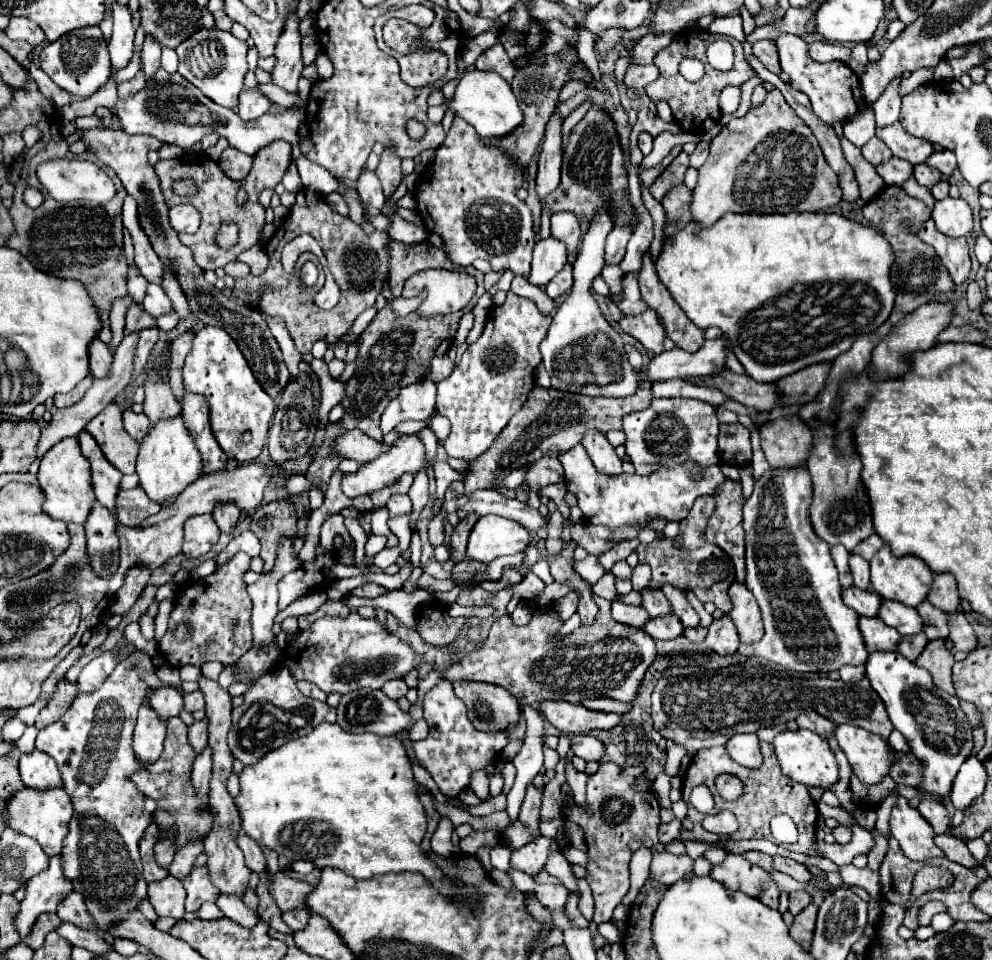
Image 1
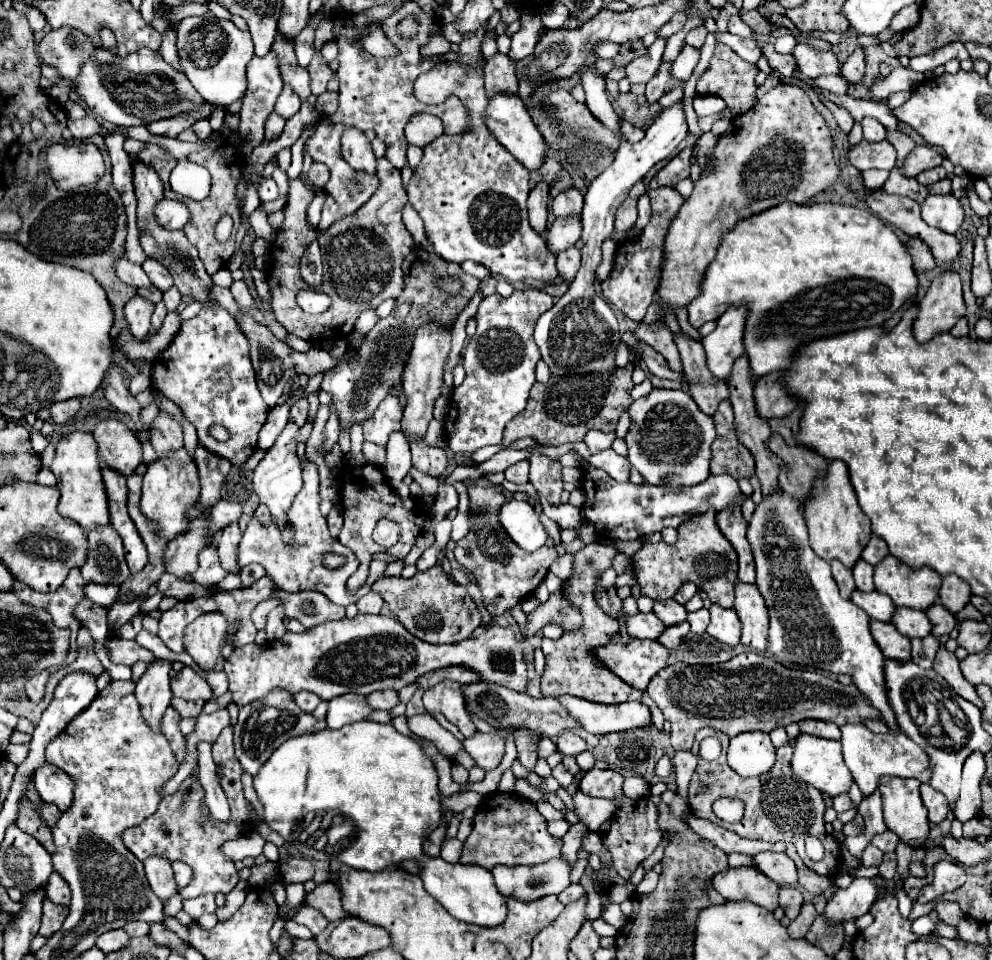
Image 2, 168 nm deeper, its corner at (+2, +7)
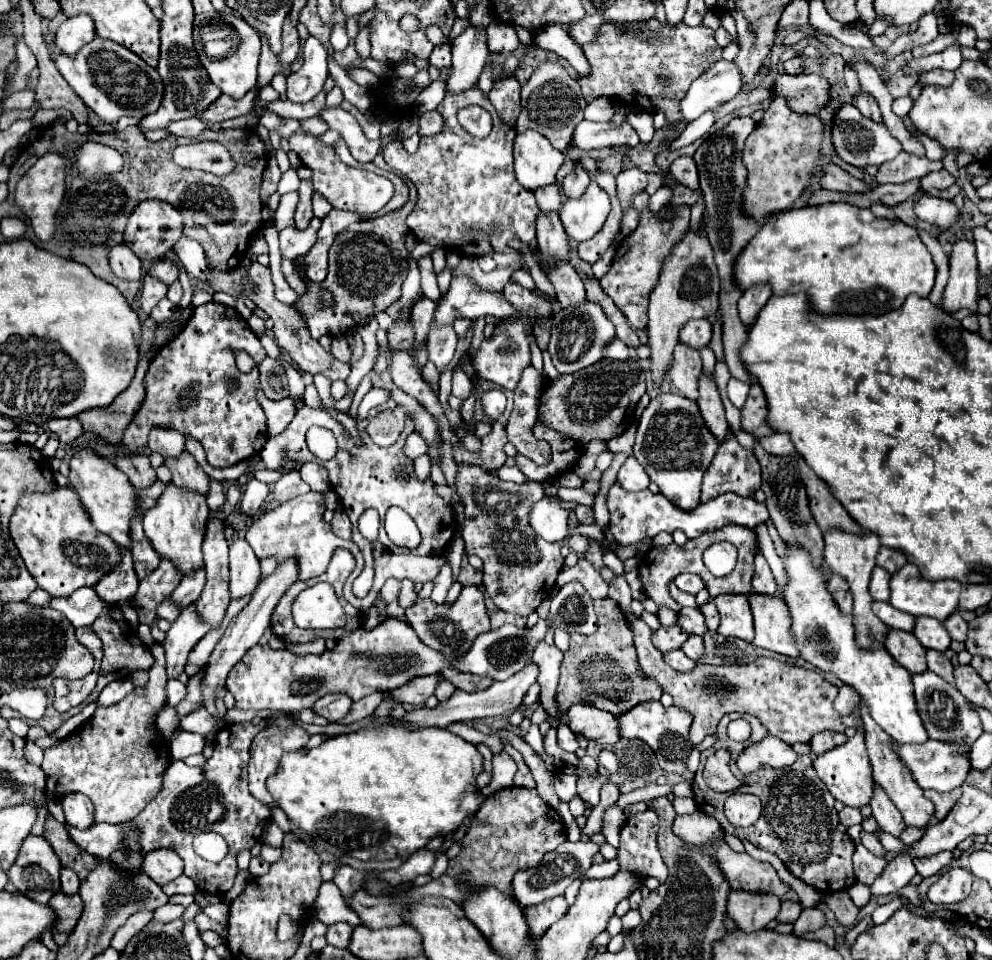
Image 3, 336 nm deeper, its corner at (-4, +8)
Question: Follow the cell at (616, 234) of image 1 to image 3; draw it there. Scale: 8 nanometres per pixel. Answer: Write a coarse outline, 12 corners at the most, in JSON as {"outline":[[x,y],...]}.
{"outline":[[624,169],[618,177],[618,199],[630,209],[632,197],[646,187],[646,173]]}

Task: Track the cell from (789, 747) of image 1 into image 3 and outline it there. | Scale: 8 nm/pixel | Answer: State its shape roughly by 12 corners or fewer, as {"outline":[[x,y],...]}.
{"outline":[[863,724],[814,769],[834,799],[864,807],[874,779]]}

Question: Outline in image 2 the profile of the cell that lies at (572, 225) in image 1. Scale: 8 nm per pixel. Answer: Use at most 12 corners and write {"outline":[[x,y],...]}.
{"outline":[[576,188],[552,200],[550,212],[580,216],[584,196]]}

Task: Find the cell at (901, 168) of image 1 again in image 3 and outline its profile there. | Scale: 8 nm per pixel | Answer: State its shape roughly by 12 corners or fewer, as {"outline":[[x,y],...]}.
{"outline":[[842,103],[832,145],[864,169],[894,159],[902,147],[884,123]]}

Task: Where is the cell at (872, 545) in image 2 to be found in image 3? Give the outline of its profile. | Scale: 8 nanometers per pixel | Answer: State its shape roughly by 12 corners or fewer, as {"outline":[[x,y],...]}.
{"outline":[[880,547],[876,565],[896,573],[906,557],[888,547]]}

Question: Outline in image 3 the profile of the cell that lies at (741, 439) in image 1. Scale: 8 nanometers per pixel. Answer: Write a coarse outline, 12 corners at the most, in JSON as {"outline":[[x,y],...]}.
{"outline":[[736,437],[720,443],[702,481],[702,503],[752,497],[760,465]]}

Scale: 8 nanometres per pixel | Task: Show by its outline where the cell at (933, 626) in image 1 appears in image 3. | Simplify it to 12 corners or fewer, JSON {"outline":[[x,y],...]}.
{"outline":[[958,613],[944,623],[954,641],[966,641],[968,623]]}

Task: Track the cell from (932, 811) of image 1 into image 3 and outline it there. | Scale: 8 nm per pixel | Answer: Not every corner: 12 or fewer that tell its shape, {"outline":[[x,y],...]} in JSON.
{"outline":[[926,789],[924,795],[936,807],[938,821],[950,813],[962,797],[962,789],[950,793]]}

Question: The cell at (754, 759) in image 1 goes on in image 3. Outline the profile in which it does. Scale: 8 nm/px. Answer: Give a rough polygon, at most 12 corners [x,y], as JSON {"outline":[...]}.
{"outline":[[764,737],[738,757],[744,775],[762,765],[790,767],[796,753],[788,743]]}

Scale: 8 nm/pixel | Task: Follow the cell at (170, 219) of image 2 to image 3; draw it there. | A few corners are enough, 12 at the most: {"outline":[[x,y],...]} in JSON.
{"outline":[[148,199],[128,217],[124,245],[158,261],[182,235],[182,215]]}

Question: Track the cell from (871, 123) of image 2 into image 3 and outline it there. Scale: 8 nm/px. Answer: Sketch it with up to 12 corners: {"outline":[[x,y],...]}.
{"outline":[[864,89],[856,93],[852,103],[862,115],[882,121],[878,103]]}

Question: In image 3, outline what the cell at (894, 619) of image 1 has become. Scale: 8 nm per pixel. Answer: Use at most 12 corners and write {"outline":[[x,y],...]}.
{"outline":[[916,619],[914,635],[926,649],[948,651],[946,627],[936,619]]}

